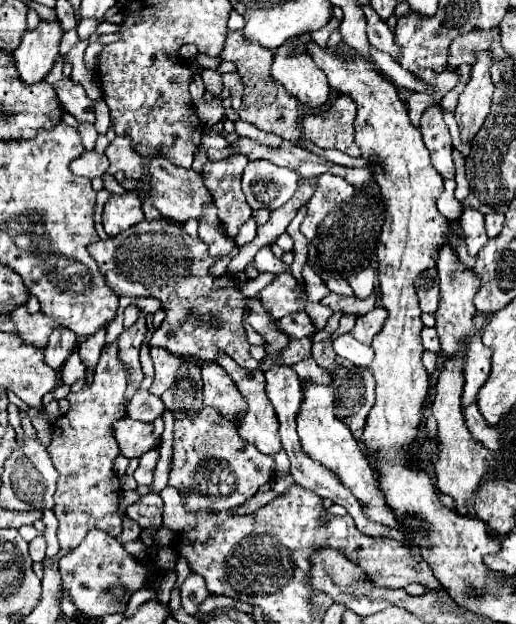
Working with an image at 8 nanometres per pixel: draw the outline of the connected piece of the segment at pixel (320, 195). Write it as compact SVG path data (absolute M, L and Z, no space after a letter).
M323 173L317 177L315 193L307 205L307 217L301 223L301 233L305 237L315 237L319 223L331 213L331 209L339 207L341 203L351 201L355 195L355 187L349 185L345 179L335 177L331 173Z

